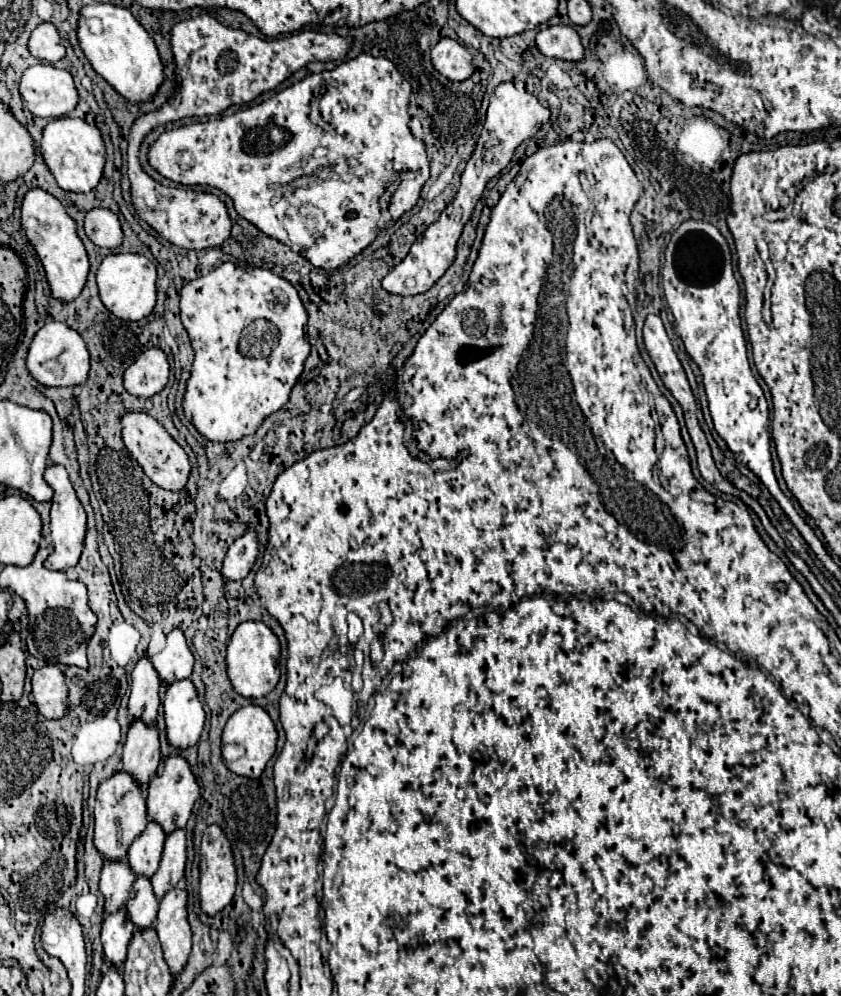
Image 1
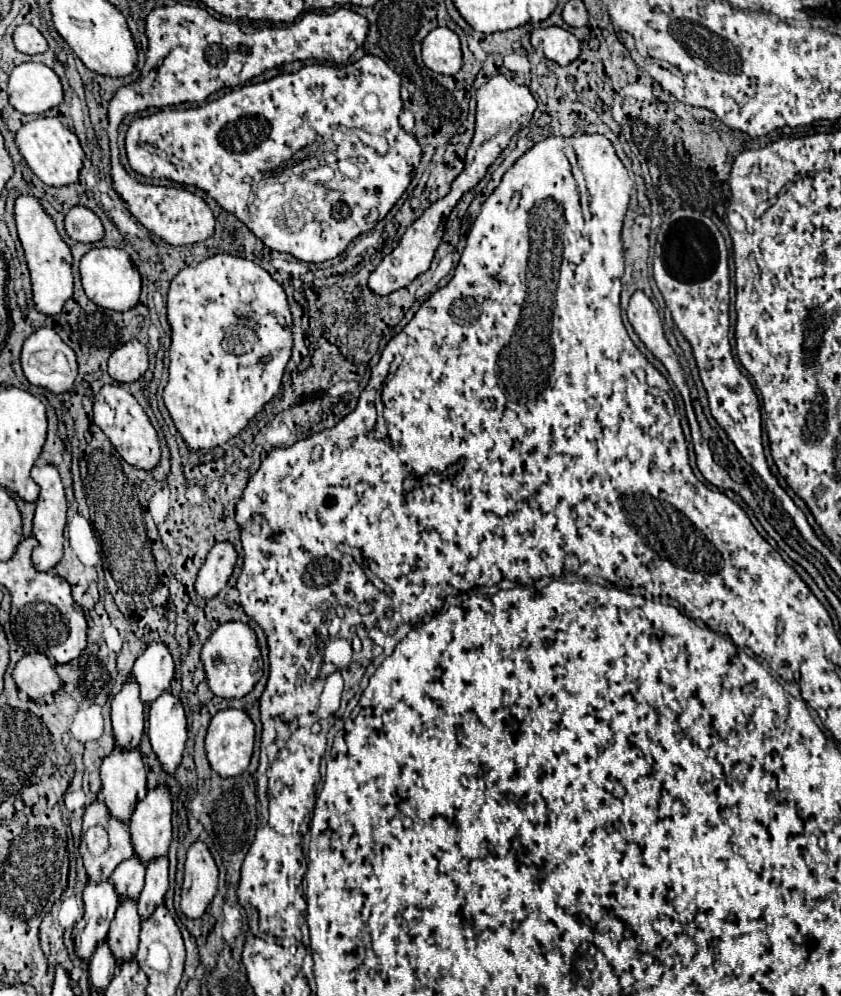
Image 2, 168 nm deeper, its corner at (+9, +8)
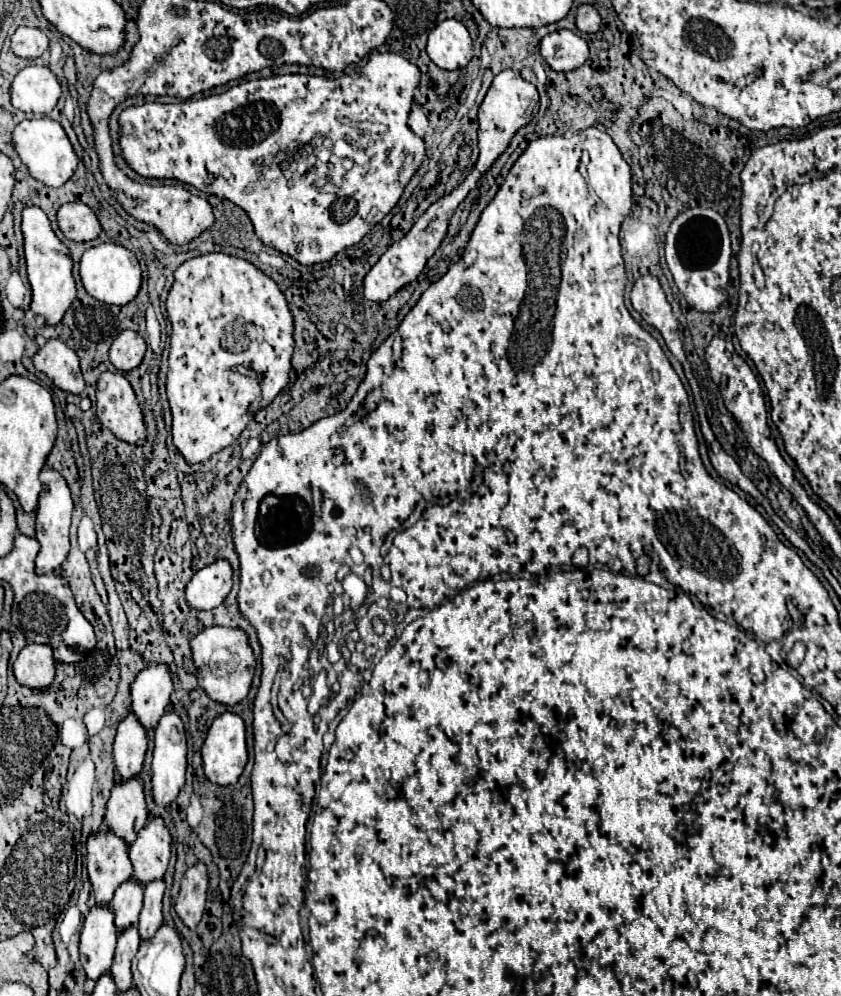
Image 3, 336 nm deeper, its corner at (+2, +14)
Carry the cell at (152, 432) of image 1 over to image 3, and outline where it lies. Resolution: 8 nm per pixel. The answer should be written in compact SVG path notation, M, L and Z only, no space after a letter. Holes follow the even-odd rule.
M104 372L96 386L96 416L112 434L132 446L146 442L146 422L130 382L122 374Z

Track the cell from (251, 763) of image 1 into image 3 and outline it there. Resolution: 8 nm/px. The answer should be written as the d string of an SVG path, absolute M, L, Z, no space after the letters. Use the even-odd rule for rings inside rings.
M224 712L220 716L214 718L204 746L202 746L202 760L204 760L204 774L208 776L210 782L220 784L220 786L228 786L228 784L236 784L246 760L248 760L248 748L246 748L246 722L234 714L234 712Z

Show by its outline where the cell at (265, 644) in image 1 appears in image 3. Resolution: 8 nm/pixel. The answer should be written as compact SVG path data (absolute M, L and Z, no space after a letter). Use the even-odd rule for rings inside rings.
M212 626L204 628L190 644L194 666L198 672L198 684L206 690L206 694L212 700L228 706L234 706L240 700L244 700L256 672L256 656L248 642L248 634L242 628Z

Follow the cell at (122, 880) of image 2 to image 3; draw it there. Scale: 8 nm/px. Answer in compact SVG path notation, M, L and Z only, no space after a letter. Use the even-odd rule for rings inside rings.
M134 878L122 882L112 898L112 910L116 914L116 928L124 930L124 926L132 926L138 922L138 914L142 910L144 886Z

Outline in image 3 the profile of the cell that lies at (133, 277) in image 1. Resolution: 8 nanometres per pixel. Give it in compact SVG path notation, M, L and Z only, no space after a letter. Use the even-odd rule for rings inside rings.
M98 244L88 248L82 254L80 260L80 278L82 284L86 288L86 292L104 302L104 304L116 304L116 306L124 306L128 302L132 302L140 290L140 282L142 282L142 268L140 262L136 258L136 254L120 244Z

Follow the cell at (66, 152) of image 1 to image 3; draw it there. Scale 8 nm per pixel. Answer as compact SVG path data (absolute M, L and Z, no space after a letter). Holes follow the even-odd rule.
M32 118L32 120L22 120L14 132L14 146L16 146L16 152L20 154L20 160L28 166L30 174L44 182L46 186L52 186L52 188L58 188L62 186L66 180L70 180L70 176L76 172L78 168L78 156L74 152L74 146L72 142L68 140L64 128L60 122L52 120L52 118Z

